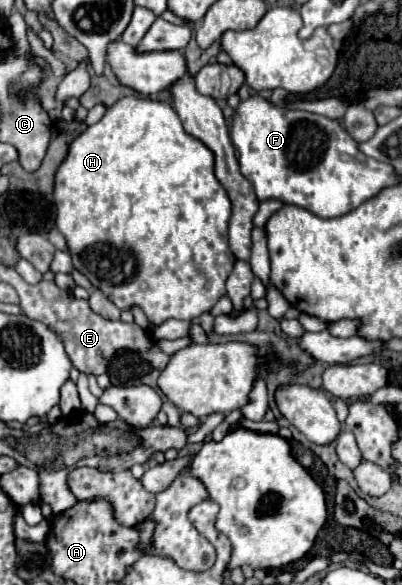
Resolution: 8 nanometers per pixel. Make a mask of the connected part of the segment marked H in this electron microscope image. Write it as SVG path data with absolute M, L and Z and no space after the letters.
M124 97L116 105L108 107L104 117L90 125L80 137L74 139L70 145L68 157L56 171L56 187L54 187L54 199L56 199L56 227L68 241L68 249L74 261L74 267L84 273L94 287L98 287L116 307L130 309L132 305L140 305L152 325L160 325L168 319L194 319L214 307L214 303L226 295L226 279L234 269L236 257L228 247L228 219L232 215L232 203L228 199L226 189L214 175L214 153L196 137L188 135L170 103L164 101L152 101L144 97Z

